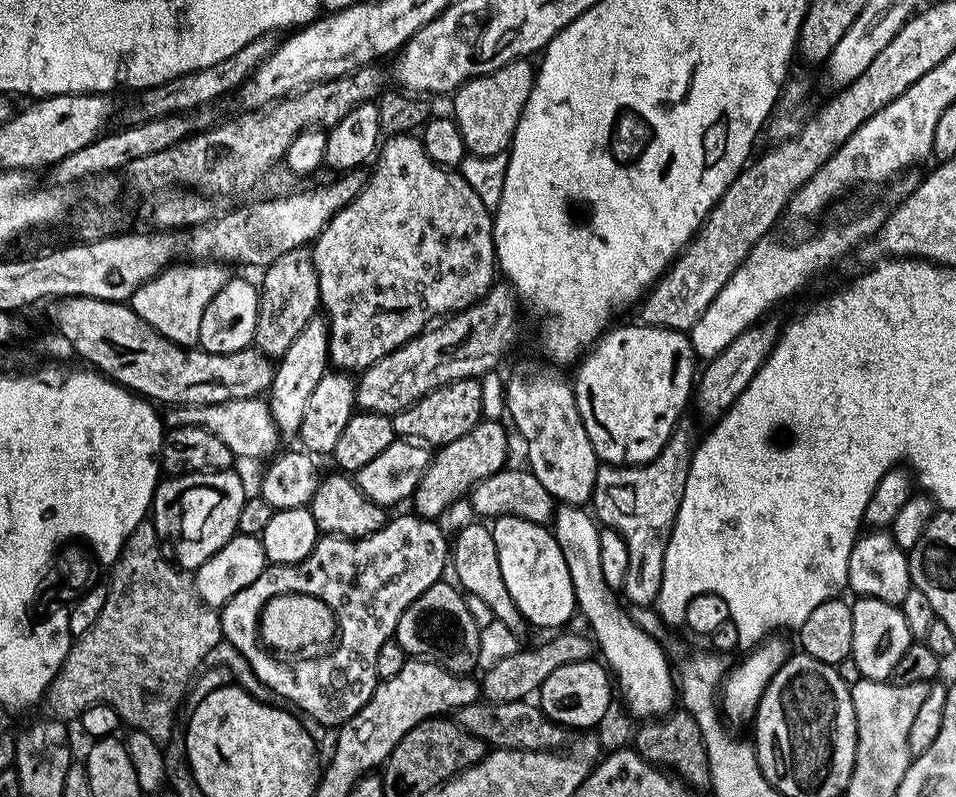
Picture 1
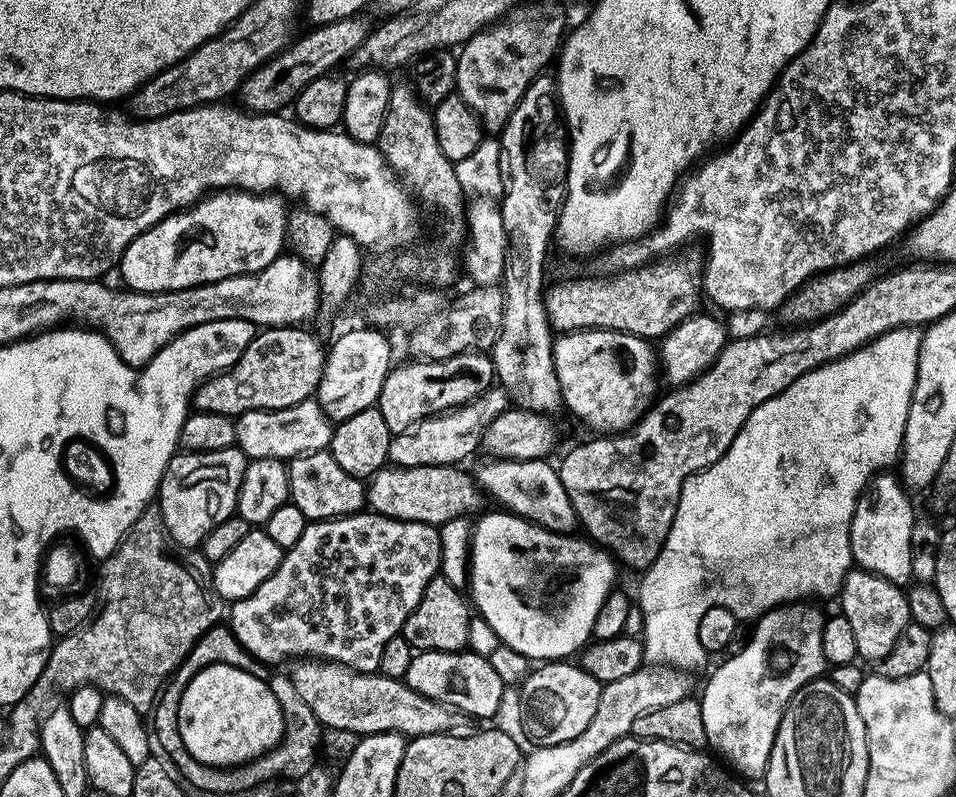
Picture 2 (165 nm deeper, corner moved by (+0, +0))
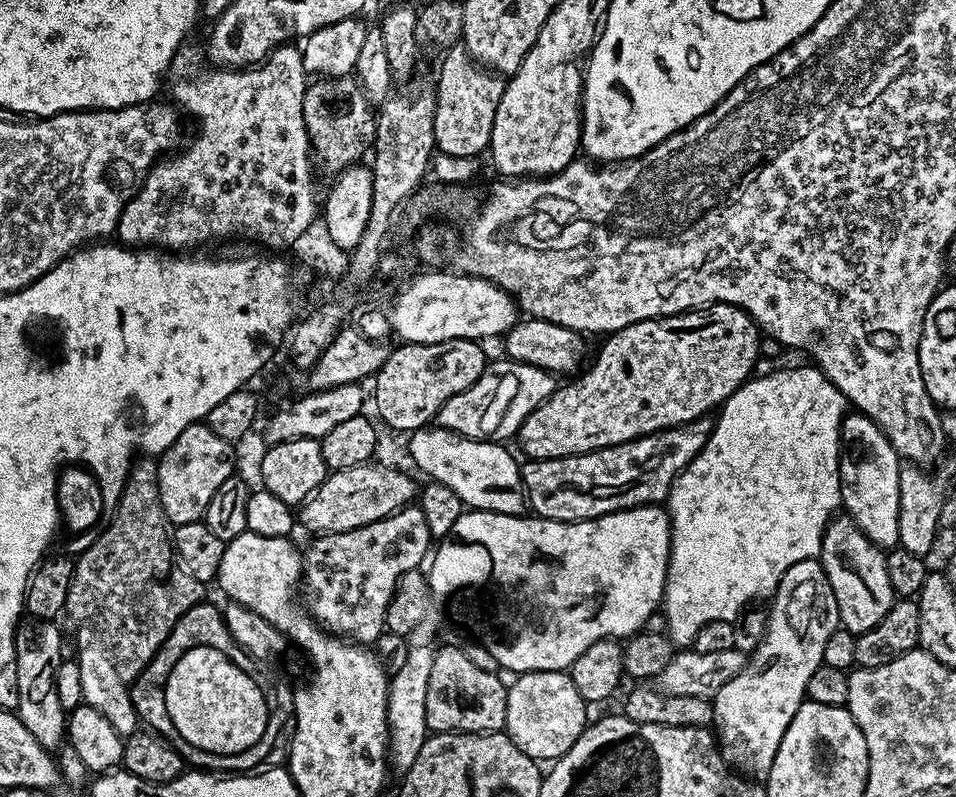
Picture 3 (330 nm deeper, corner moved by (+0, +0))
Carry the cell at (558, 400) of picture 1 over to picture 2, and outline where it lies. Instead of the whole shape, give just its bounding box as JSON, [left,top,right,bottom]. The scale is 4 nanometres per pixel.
[490,74,570,414]

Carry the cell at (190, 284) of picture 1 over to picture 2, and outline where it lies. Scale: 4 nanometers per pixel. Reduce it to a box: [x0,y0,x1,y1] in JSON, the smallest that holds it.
[118,190,289,292]

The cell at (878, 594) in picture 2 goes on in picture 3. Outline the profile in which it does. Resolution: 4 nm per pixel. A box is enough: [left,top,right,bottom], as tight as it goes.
[818,514,897,632]

